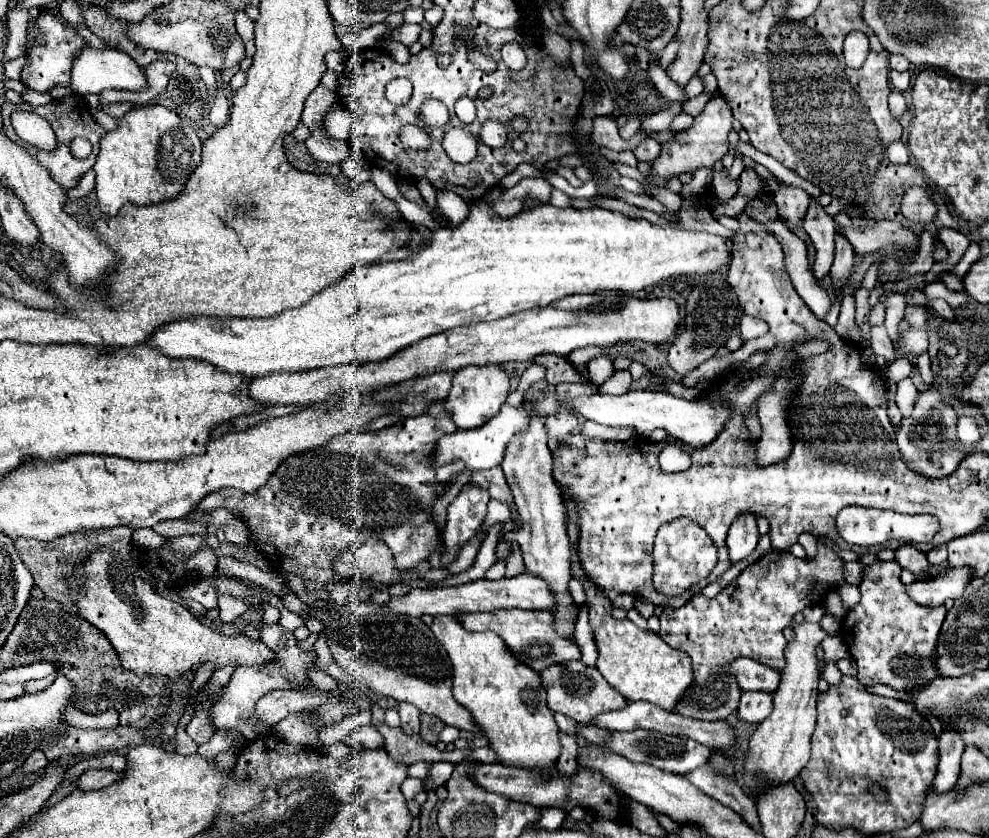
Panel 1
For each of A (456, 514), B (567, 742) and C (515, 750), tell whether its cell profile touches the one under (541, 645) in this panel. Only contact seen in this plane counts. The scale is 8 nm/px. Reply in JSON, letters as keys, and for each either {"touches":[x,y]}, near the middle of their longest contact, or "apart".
{"A":"apart","B":"apart","C":{"touches":[502,641]}}

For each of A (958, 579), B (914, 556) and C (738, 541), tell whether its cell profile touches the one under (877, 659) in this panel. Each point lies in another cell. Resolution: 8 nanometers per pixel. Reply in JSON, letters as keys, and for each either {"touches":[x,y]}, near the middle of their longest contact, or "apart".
{"A":{"touches":[919,603]},"B":{"touches":[899,564]},"C":"apart"}

